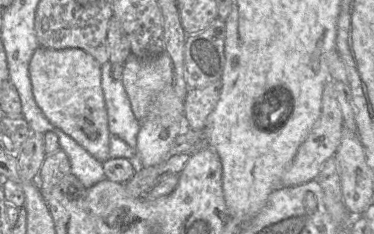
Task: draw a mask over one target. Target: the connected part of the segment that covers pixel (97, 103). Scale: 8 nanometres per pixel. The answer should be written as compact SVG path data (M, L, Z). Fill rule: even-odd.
M39 47L29 63L29 76L35 102L49 122L73 138L98 161L103 163L109 159L111 134L101 85L101 65L89 53L79 48L56 50Z

